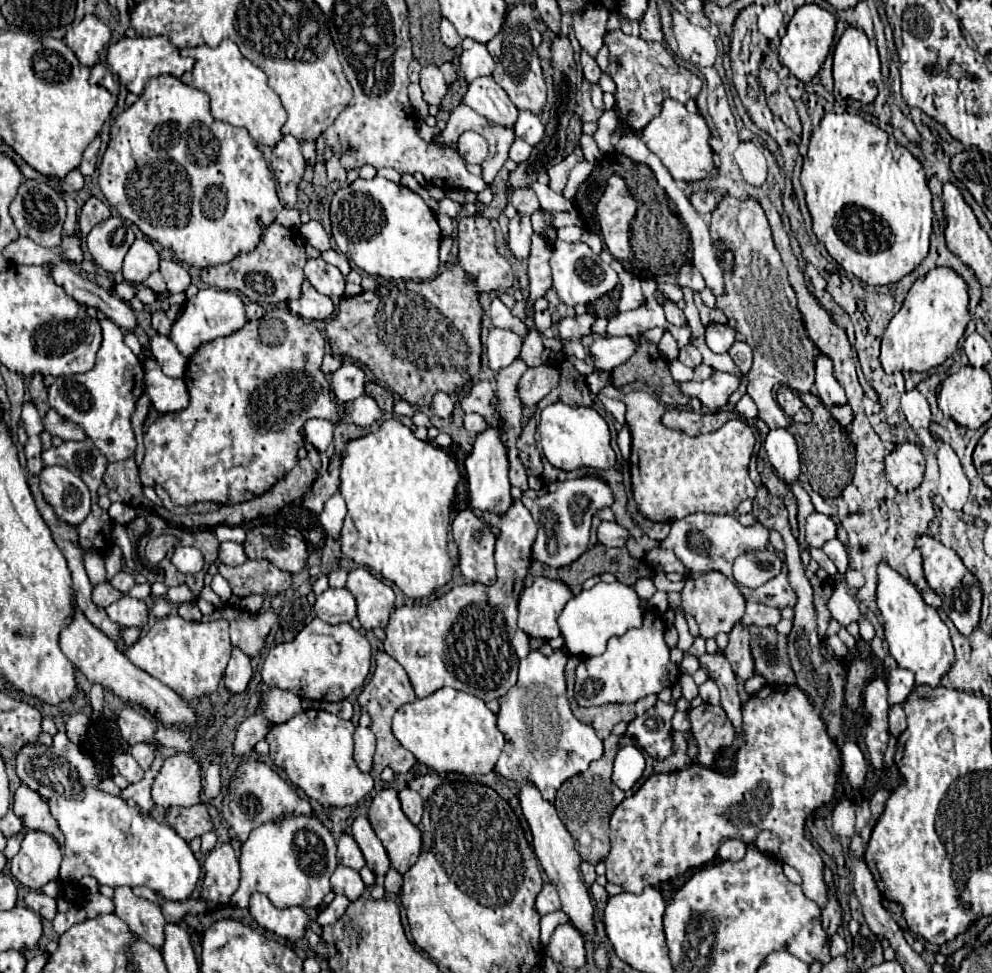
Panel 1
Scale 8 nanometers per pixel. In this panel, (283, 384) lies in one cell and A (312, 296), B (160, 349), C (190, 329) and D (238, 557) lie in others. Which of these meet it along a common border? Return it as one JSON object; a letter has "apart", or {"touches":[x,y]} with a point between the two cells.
{"A":{"touches":[298,315]},"B":{"touches":[185,367]},"C":{"touches":[217,337]},"D":"apart"}

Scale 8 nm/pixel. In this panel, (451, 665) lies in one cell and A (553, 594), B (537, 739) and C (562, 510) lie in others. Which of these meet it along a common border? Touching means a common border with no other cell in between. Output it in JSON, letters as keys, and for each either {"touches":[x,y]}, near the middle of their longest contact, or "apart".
{"A":{"touches":[517,608]},"B":{"touches":[514,684]},"C":{"touches":[534,523]}}

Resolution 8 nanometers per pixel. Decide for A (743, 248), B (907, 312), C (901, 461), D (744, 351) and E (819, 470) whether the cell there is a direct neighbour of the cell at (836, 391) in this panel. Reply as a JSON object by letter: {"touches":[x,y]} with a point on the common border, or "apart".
{"A":{"touches":[815,371]},"B":"apart","C":"apart","D":"apart","E":{"touches":[820,400]}}

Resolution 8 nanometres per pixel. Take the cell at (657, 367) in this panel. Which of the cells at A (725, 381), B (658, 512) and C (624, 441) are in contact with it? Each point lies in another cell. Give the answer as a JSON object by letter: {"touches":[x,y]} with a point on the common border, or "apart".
{"A":{"touches":[680,389]},"B":{"touches":[659,399]},"C":"apart"}

